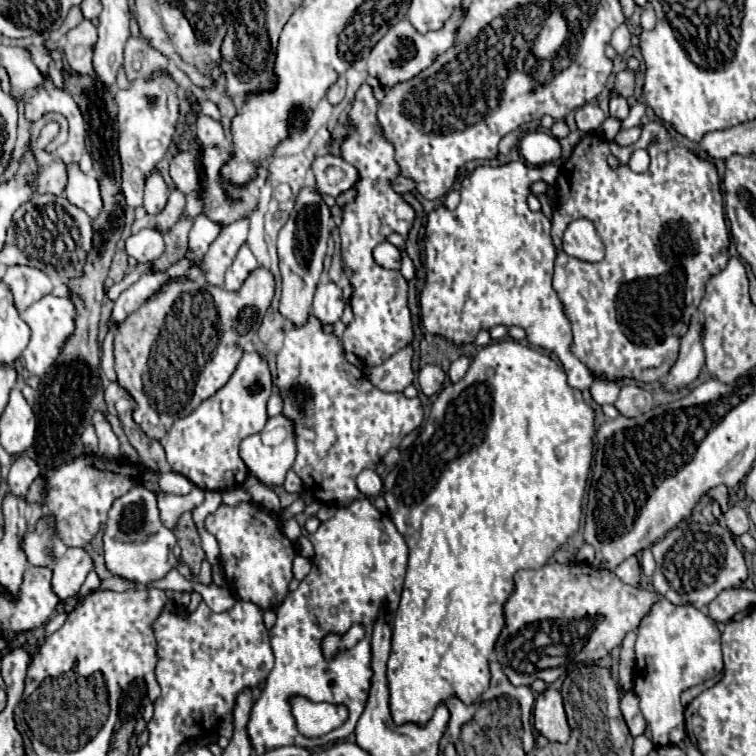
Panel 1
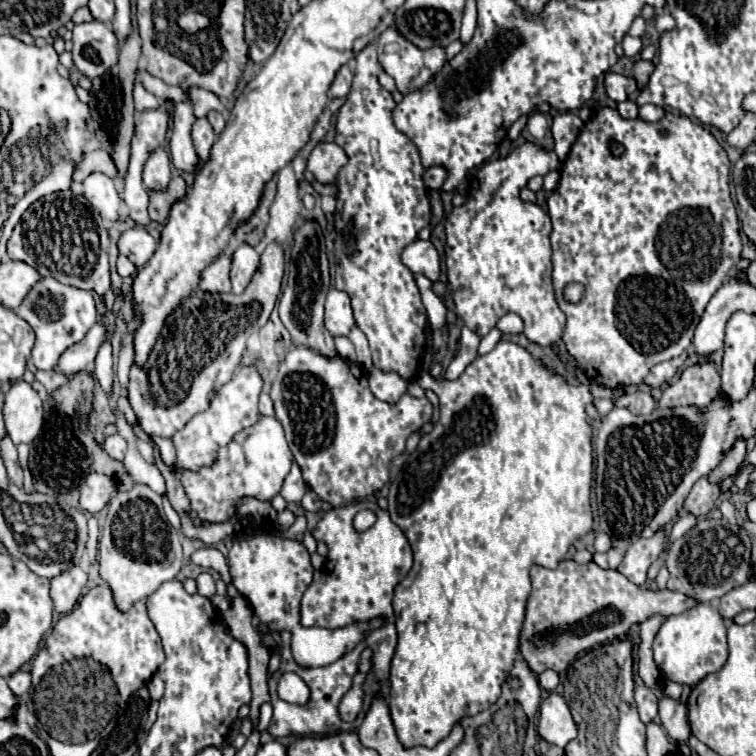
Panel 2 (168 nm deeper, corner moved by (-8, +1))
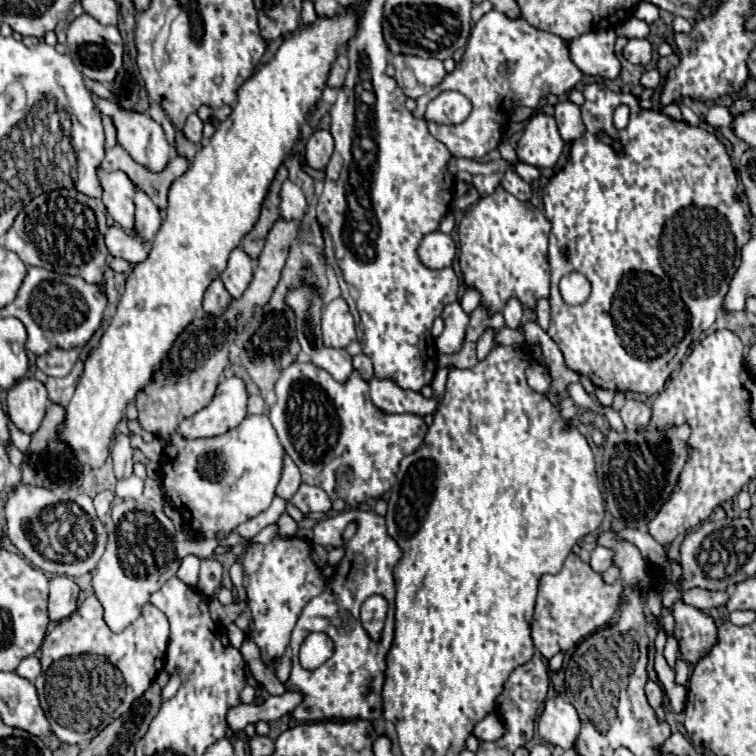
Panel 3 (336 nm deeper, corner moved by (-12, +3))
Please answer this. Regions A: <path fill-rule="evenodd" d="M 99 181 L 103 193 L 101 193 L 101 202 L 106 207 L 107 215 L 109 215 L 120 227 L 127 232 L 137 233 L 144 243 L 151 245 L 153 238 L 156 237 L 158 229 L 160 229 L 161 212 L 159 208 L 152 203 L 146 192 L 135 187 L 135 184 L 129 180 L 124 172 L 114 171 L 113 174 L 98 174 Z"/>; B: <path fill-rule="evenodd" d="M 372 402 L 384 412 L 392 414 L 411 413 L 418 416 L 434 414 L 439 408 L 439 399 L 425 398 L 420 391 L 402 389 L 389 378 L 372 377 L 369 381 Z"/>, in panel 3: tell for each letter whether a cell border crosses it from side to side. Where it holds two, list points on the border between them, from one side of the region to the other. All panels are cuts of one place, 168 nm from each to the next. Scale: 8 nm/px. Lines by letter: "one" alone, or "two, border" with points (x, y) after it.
A: two, border (135, 187), (132, 197), (134, 204), (134, 231)
B: one

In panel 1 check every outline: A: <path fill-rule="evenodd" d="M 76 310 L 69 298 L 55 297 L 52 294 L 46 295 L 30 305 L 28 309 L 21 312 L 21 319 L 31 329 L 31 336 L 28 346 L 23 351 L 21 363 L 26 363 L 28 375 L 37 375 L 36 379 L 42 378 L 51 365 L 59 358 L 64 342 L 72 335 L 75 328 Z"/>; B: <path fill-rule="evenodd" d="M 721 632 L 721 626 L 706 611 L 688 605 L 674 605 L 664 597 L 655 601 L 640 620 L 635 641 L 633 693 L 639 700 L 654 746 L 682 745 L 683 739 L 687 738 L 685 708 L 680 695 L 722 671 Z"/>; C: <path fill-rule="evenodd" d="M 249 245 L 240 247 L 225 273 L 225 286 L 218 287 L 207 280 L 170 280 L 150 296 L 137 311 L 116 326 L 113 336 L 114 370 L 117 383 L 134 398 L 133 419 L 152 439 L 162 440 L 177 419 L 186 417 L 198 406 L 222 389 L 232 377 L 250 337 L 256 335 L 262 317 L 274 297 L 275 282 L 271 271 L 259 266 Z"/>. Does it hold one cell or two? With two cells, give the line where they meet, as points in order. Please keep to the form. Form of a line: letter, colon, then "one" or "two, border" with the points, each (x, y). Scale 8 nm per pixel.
A: one
B: one
C: two, border (258, 265), (237, 290), (224, 288)

